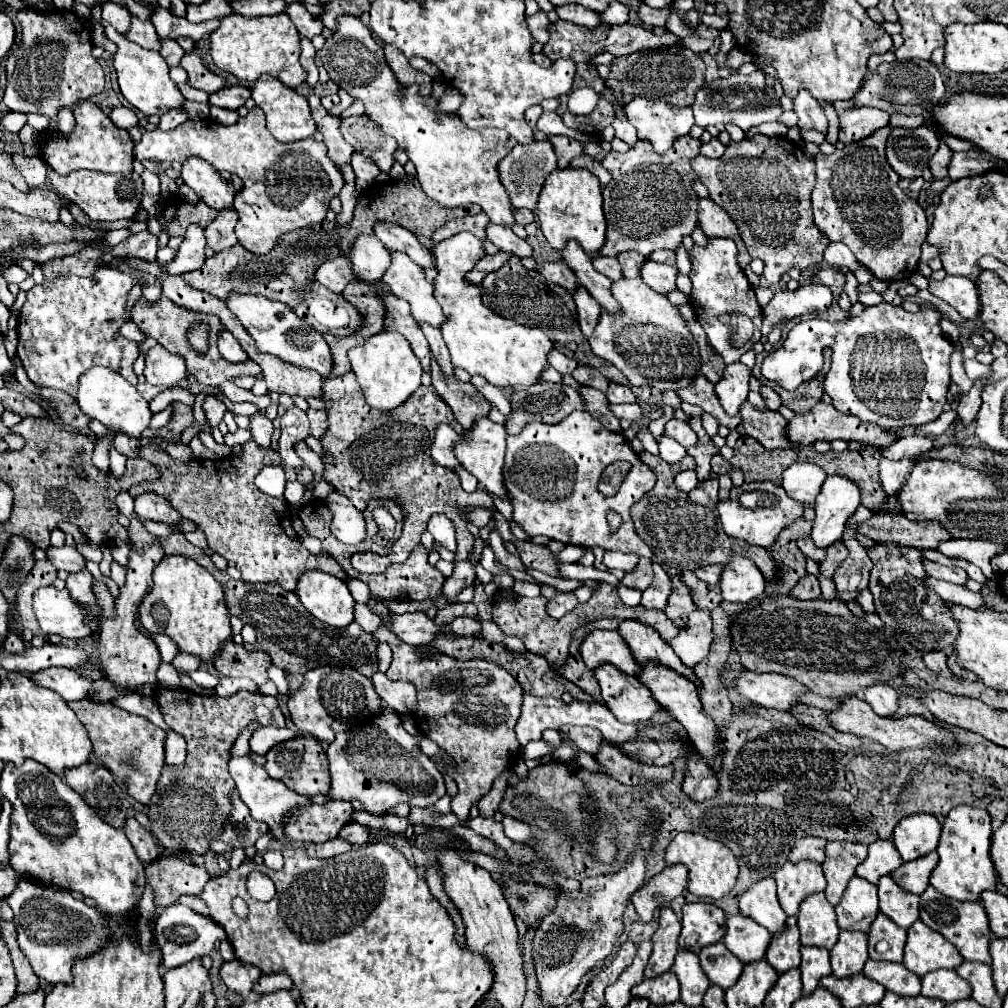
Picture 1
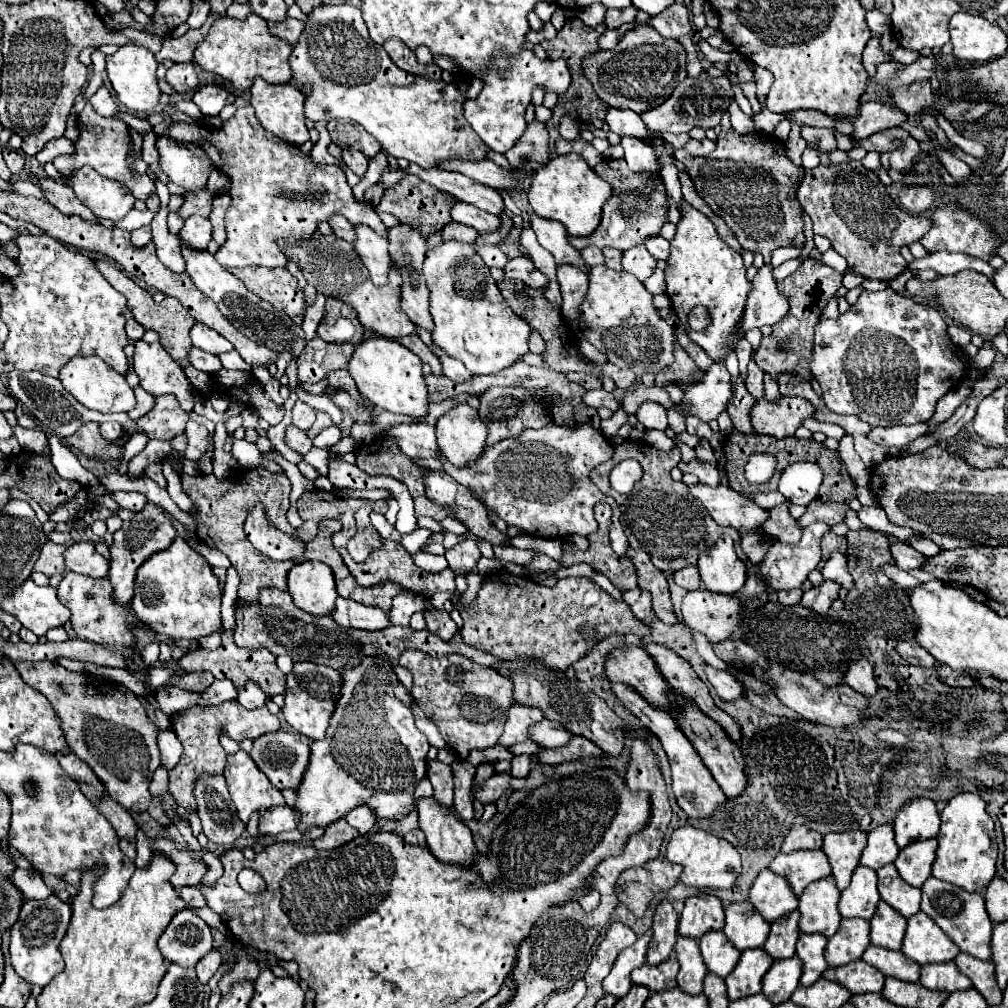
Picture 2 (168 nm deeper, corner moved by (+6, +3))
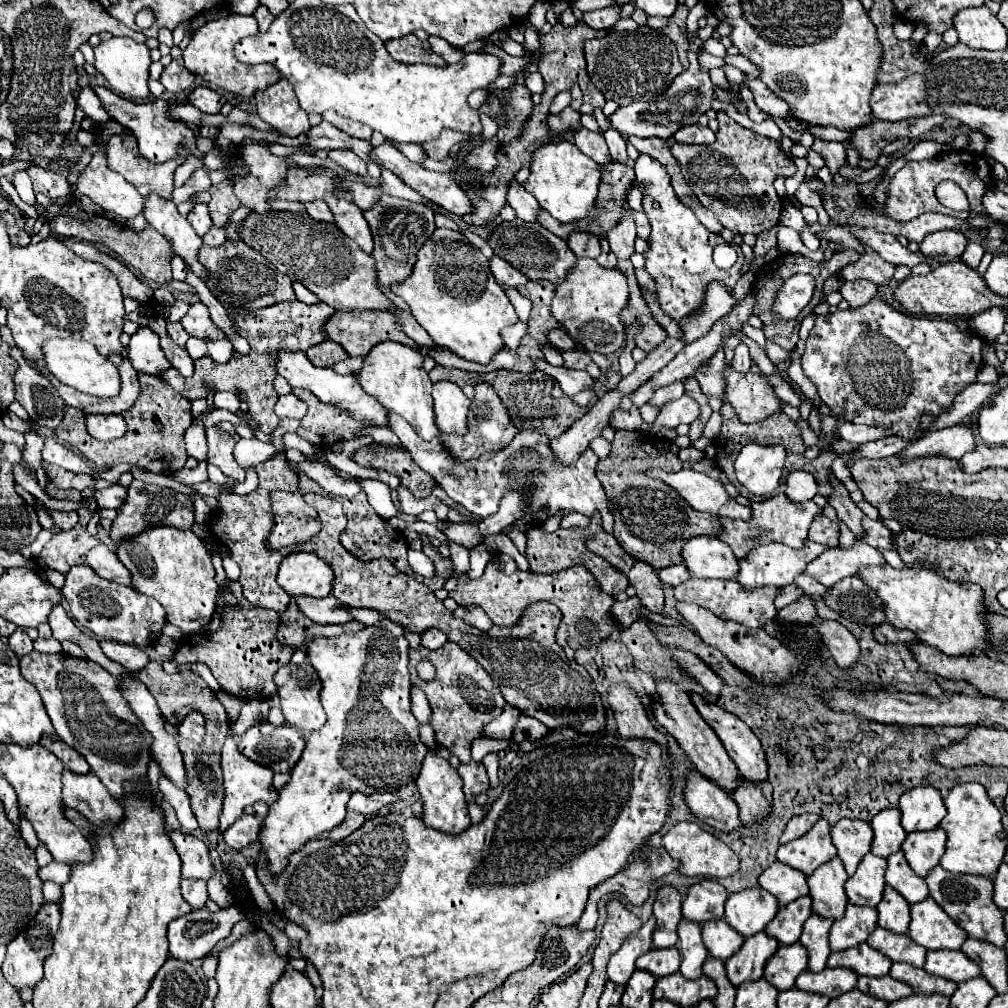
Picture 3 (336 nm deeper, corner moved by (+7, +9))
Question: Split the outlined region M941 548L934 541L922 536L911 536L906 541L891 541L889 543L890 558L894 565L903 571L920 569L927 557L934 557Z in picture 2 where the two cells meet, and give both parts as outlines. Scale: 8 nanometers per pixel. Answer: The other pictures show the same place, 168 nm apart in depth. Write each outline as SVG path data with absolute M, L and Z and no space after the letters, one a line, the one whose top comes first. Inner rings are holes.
M911 536L906 539L905 543L910 545L916 551L919 551L919 553L922 553L926 558L934 557L939 551L941 551L941 548L937 546L934 541L923 538L922 536Z
M891 541L889 543L890 558L894 560L894 565L903 571L920 569L921 564L925 562L926 557L907 545L904 541Z

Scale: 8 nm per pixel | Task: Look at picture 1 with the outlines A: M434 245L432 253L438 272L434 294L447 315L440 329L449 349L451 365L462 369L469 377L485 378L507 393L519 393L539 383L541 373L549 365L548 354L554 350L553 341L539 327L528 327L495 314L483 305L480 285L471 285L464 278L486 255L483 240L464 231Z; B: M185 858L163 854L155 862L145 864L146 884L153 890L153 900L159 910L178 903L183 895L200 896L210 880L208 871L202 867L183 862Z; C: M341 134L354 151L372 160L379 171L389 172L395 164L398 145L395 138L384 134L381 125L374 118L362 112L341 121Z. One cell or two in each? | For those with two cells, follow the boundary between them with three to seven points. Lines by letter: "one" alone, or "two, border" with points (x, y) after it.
A: one
B: one
C: one

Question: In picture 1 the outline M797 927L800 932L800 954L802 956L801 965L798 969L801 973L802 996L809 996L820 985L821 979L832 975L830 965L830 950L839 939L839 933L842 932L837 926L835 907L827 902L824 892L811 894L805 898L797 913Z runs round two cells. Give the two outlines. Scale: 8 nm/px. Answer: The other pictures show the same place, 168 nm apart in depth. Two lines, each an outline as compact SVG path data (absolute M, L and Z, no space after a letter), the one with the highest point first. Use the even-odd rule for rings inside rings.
M824 892L805 898L797 913L800 944L806 947L833 949L842 932L837 926L835 907L827 902Z
M802 946L800 954L802 959L798 969L801 973L802 996L809 996L820 985L821 979L832 975L830 951Z

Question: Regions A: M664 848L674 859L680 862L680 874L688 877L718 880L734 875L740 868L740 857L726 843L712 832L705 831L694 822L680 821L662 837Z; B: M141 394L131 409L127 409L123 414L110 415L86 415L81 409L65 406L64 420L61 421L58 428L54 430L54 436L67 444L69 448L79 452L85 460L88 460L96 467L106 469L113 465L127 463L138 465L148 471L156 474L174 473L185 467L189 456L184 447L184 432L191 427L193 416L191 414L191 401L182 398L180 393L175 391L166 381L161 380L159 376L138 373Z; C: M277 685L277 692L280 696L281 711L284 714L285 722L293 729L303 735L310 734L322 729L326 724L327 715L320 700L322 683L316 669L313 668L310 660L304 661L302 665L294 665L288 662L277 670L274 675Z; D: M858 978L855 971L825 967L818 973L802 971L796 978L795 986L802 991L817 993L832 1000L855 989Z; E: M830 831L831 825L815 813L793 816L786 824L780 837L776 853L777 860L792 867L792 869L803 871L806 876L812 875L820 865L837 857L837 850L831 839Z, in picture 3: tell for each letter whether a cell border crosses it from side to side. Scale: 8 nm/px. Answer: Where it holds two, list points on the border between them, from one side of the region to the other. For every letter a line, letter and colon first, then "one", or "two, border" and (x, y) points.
A: one
B: two, border (123, 414), (125, 433), (111, 440), (97, 439), (90, 434), (84, 423), (86, 415)
C: one
D: one
E: two, border (820, 818), (802, 836), (779, 844)

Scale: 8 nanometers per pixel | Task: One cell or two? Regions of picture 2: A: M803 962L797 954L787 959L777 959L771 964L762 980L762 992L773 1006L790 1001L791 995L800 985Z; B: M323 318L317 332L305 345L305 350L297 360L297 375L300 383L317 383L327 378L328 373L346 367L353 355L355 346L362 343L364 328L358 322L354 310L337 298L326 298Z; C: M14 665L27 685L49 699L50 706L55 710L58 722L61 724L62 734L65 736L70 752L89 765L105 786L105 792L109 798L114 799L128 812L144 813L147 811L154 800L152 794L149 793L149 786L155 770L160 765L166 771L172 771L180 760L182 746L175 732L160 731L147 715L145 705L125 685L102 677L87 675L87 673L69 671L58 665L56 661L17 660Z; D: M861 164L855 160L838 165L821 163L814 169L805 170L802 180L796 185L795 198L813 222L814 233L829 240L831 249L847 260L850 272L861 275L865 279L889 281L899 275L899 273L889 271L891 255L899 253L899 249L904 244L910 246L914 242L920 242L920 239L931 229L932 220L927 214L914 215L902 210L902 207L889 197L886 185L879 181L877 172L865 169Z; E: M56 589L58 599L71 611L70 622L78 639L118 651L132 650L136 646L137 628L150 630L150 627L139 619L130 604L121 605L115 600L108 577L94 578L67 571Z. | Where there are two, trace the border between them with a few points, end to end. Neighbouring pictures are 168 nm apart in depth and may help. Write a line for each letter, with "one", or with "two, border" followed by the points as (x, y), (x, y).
A: one
B: two, border (317, 337), (326, 342), (350, 342), (354, 346)
C: two, border (160, 731), (157, 734), (160, 764)
D: one
E: one

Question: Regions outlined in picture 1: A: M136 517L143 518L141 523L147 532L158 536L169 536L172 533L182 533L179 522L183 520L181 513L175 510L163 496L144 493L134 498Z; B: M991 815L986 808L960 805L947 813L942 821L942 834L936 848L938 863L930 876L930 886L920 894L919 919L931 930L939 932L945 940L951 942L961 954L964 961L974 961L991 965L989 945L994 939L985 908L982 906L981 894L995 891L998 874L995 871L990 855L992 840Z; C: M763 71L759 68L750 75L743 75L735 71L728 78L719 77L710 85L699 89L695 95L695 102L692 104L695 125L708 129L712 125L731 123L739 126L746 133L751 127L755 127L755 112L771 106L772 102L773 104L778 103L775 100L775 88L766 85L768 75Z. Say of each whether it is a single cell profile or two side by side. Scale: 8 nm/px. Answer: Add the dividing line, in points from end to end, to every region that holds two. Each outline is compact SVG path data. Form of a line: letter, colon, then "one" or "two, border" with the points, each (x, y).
A: two, border (144, 520), (160, 521), (173, 532)
B: two, border (930, 886), (932, 885), (939, 892), (954, 899), (979, 901)
C: one

